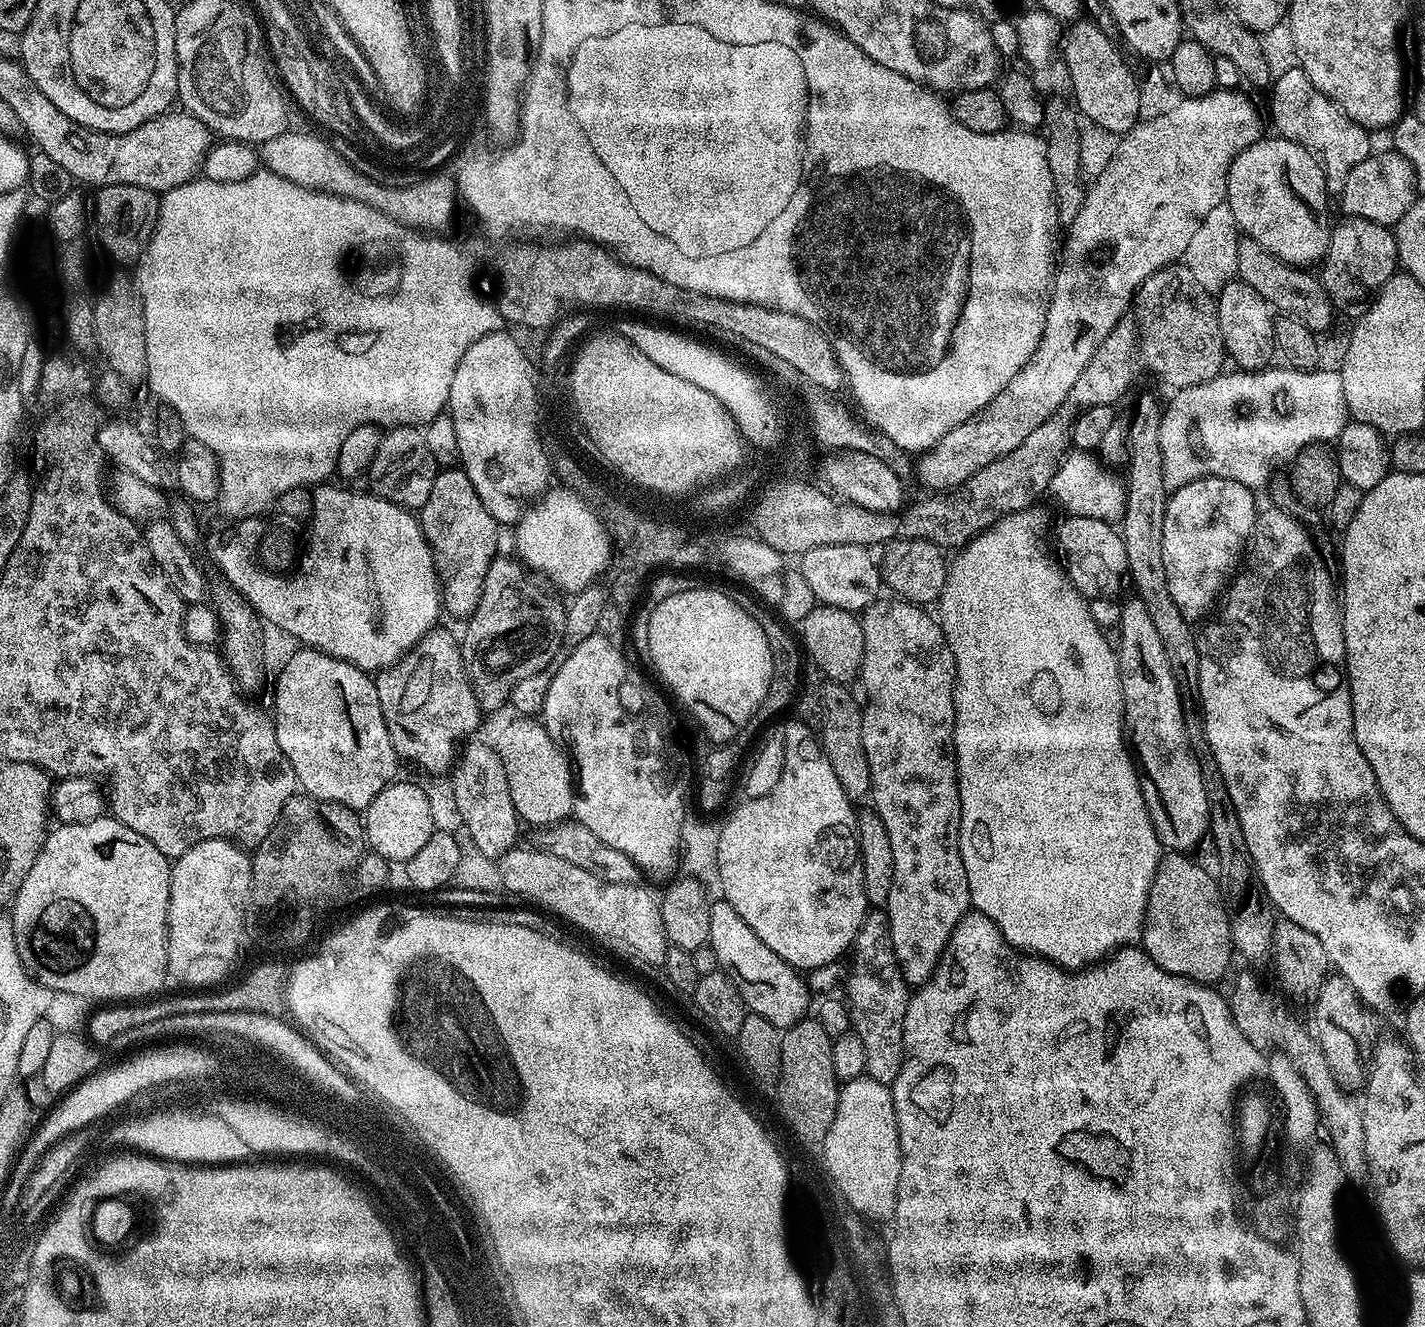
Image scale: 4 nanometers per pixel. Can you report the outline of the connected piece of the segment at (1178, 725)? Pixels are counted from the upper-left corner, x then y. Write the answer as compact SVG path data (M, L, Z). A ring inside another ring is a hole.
M1139 598L1123 601L1122 623L1118 629L1118 659L1120 685L1124 699L1124 731L1134 763L1140 774L1140 789L1150 814L1156 836L1165 849L1181 854L1191 853L1192 847L1208 836L1208 803L1206 789L1202 786L1202 770L1198 758L1194 758L1190 738L1186 734L1184 711L1180 705L1180 691L1170 674L1170 662L1166 662L1166 649L1158 639L1158 630L1150 622L1150 614Z

